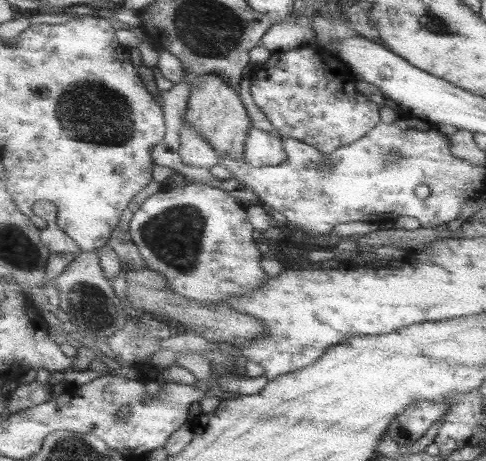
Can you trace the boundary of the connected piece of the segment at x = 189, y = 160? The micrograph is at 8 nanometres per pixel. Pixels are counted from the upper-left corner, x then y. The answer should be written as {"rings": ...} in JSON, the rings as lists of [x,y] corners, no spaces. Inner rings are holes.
{"rings":[[[187,122],[182,129],[180,157],[194,170],[210,169],[218,165],[219,155],[210,143]]]}

